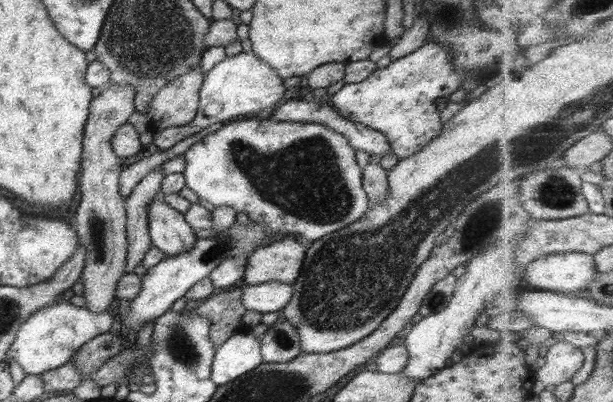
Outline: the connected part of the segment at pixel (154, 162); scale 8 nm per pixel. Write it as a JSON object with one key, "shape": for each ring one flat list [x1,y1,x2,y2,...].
{"shape":[[215,122,209,124,199,132,193,133,189,136,179,140,174,146,161,153,153,153,148,157,142,157,139,161,133,162,128,166,123,166,119,172,119,195,122,199,130,195,132,188,143,178,147,173,152,171,155,167,159,167,163,162,182,155,189,146,195,144,196,141,202,139,205,135,211,134,222,127,222,123]]}

